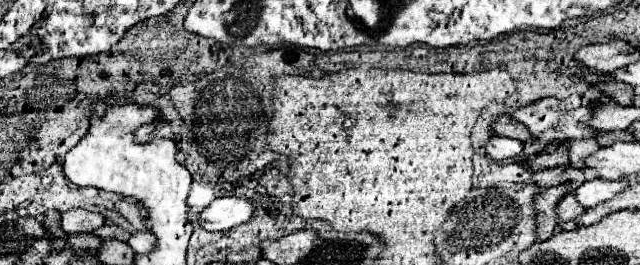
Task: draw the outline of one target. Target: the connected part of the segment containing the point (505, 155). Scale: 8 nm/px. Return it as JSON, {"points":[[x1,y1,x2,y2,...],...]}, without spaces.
{"points":[[492,136,490,142,486,144,486,152,490,154,490,158,494,158,496,162,504,162,504,160,514,160,522,154,524,144,514,140,514,138,502,138,502,136]]}

